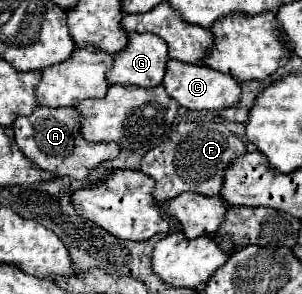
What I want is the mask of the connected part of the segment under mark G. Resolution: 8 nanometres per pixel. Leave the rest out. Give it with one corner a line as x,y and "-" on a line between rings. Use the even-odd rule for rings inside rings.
127,33
129,43
113,55
113,67
107,71
109,85
155,87
163,81
165,63
169,61
167,43
149,33

